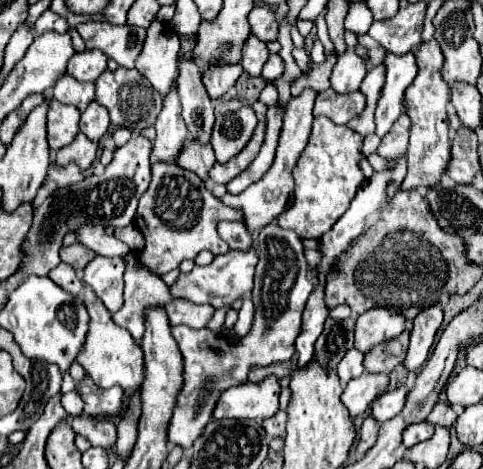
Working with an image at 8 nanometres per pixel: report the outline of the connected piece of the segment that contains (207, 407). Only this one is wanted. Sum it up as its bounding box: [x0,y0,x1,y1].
[169,222,313,448]

